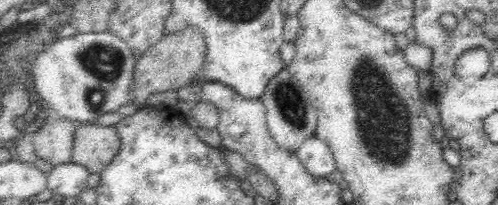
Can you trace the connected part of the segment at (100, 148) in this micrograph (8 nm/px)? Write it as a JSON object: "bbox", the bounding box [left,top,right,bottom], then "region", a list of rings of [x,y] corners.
{"bbox":[70,124,120,173],"region":[[[78,124],[70,161],[86,167],[90,173],[101,173],[118,153],[120,145],[114,126]]]}

